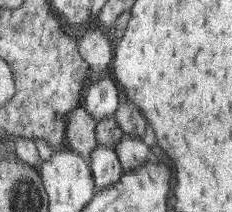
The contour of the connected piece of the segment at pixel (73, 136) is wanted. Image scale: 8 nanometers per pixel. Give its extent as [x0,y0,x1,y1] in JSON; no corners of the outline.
[67,108,97,164]

